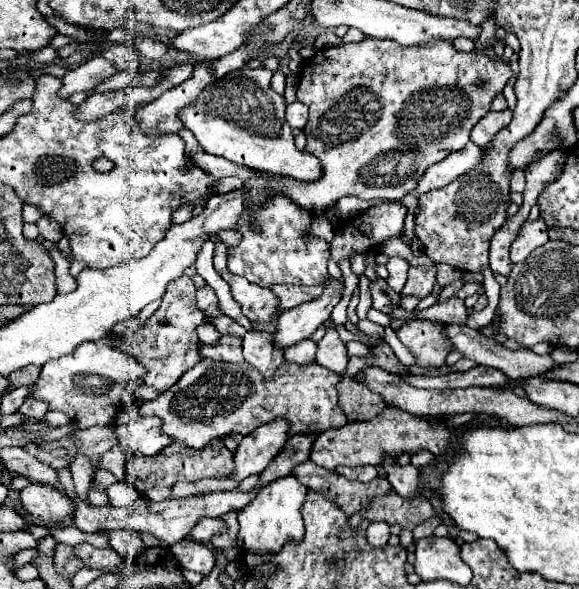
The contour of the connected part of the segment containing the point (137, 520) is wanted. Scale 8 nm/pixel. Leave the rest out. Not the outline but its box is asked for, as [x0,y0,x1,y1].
[58,468,257,544]

